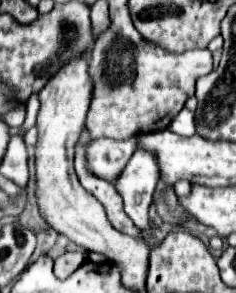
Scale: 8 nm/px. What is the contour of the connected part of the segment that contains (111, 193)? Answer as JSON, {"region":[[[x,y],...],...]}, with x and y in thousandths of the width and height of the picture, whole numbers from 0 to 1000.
{"region":[[[356,437],[331,485],[322,485],[322,594],[331,594],[331,614],[339,628],[441,703],[449,717],[449,737],[466,751],[466,765],[500,785],[500,792],[525,792],[542,805],[568,805],[585,812],[585,785],[568,771],[568,758],[534,737],[525,724],[525,696],[517,696],[517,669],[492,655],[483,628],[398,601],[373,573],[364,573],[364,505],[381,491],[381,457],[373,444]]]}

